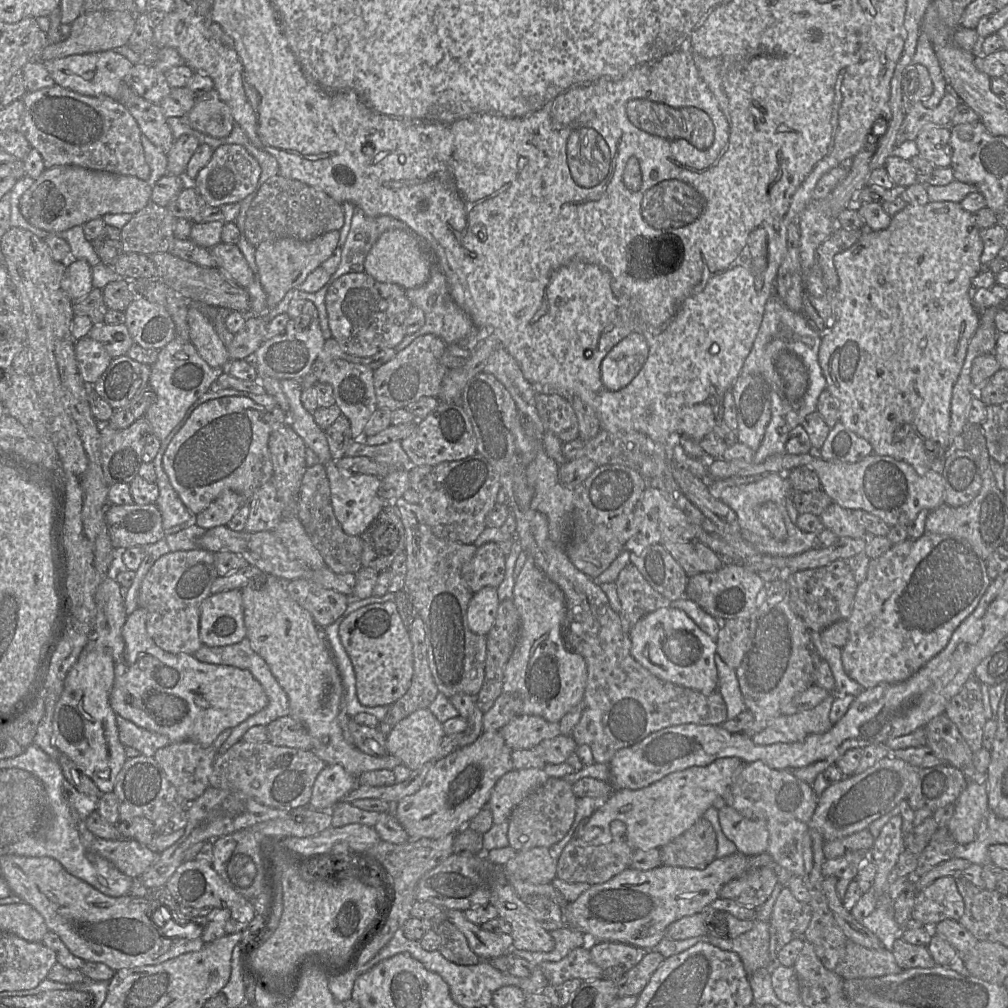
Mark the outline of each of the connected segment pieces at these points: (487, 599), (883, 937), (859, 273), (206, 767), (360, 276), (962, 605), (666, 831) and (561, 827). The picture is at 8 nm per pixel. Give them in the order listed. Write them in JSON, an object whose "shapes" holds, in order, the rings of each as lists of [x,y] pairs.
{"shapes":[[[[485,586],[475,592],[467,609],[467,622],[471,631],[487,636],[495,622],[499,603],[496,587]]],[[[886,893],[879,899],[876,909],[860,922],[875,934],[883,947],[890,952],[893,952],[894,942],[904,929],[895,921],[893,902]]],[[[930,201],[925,205],[910,205],[908,204],[903,210],[898,212],[892,217],[891,223],[888,228],[879,231],[873,231],[864,229],[862,237],[849,249],[840,252],[834,256],[834,265],[839,277],[839,286],[836,291],[829,291],[828,293],[834,293],[834,320],[831,323],[830,328],[822,333],[822,342],[819,349],[819,363],[823,370],[824,376],[827,381],[827,388],[834,397],[839,401],[840,405],[840,422],[843,423],[848,429],[856,433],[857,435],[863,437],[873,446],[874,453],[881,456],[890,456],[897,460],[904,461],[912,465],[916,471],[923,475],[930,469],[938,470],[940,473],[943,470],[944,463],[947,455],[955,448],[952,444],[952,439],[950,435],[950,425],[951,425],[951,402],[953,395],[953,388],[958,380],[961,369],[963,367],[965,357],[968,350],[968,345],[976,333],[980,324],[980,311],[974,305],[971,295],[970,295],[970,285],[974,277],[976,277],[983,269],[981,263],[981,255],[983,252],[983,241],[980,237],[980,229],[977,227],[973,214],[967,212],[962,208],[960,203],[956,202],[933,202]]],[[[192,741],[170,743],[156,751],[153,758],[162,768],[167,779],[177,790],[178,794],[186,801],[193,802],[210,787],[209,777],[212,772],[217,750],[213,746],[202,747]]],[[[366,272],[347,273],[340,276],[329,287],[326,297],[328,324],[332,337],[341,349],[351,355],[370,357],[381,350],[395,348],[406,336],[405,319],[412,307],[405,289],[393,283],[382,283]]],[[[924,533],[916,540],[906,539],[901,543],[892,545],[881,556],[870,560],[866,578],[858,585],[852,612],[847,619],[849,637],[841,649],[845,673],[865,689],[873,688],[880,683],[897,684],[907,680],[945,648],[954,630],[975,609],[991,581],[987,575],[985,559],[978,555],[965,539],[950,535]]],[[[728,757],[717,759],[708,766],[694,766],[681,771],[673,772],[659,781],[637,790],[620,789],[615,790],[605,801],[601,801],[598,808],[587,819],[581,821],[575,830],[569,843],[579,846],[598,846],[611,842],[610,823],[620,820],[626,826],[626,842],[634,850],[660,849],[674,838],[680,836],[692,827],[704,813],[713,806],[718,797],[723,797],[726,789],[730,786],[733,778],[745,765],[739,758]]],[[[549,777],[548,780],[533,789],[512,810],[508,820],[508,841],[516,852],[526,851],[534,847],[550,848],[559,842],[571,828],[576,814],[577,797],[572,784],[563,778]]]]}

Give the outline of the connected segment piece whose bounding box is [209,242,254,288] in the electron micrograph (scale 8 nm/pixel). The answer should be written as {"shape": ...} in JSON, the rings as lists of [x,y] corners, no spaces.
{"shape":[[[220,242],[209,250],[216,262],[216,267],[234,283],[247,288],[253,282],[253,271],[236,244]]]}

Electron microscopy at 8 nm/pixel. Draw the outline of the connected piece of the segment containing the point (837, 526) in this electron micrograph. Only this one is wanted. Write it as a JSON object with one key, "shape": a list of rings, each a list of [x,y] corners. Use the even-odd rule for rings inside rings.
{"shape":[[[836,503],[829,505],[819,516],[824,529],[828,529],[839,538],[862,538],[868,536],[865,529],[857,522],[852,511]]]}

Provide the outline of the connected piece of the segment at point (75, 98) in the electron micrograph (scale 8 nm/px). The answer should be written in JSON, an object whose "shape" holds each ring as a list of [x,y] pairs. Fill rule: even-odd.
{"shape":[[[58,84],[27,92],[22,100],[24,110],[18,132],[41,154],[46,169],[80,166],[148,181],[150,167],[144,156],[142,133],[119,101],[105,95],[82,95]]]}

